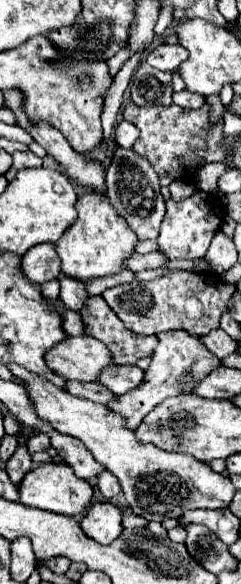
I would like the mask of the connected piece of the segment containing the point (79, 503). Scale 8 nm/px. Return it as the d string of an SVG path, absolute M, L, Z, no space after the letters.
M44 464L36 470L30 470L20 482L18 492L20 492L20 502L24 506L32 506L32 508L40 508L40 510L48 510L64 516L82 514L88 508L94 494L92 486L86 480L78 478L68 464Z

